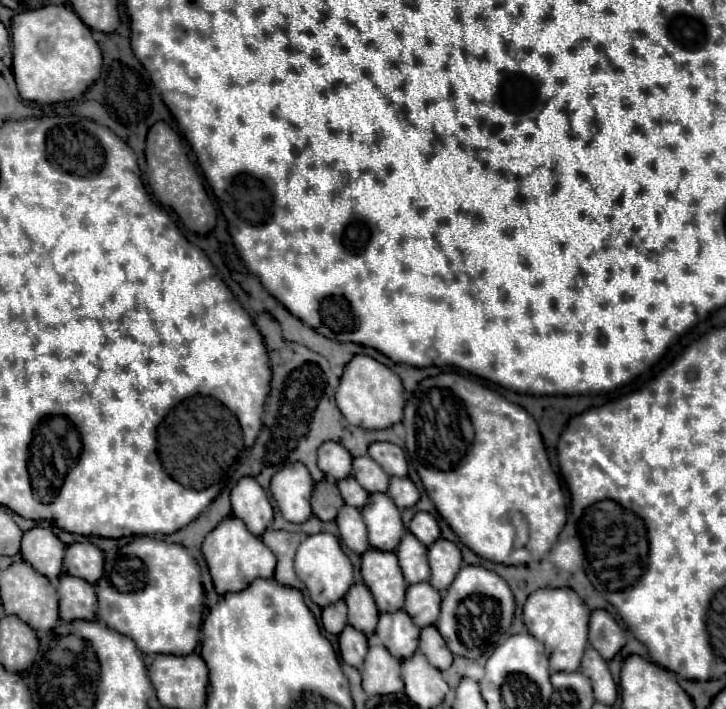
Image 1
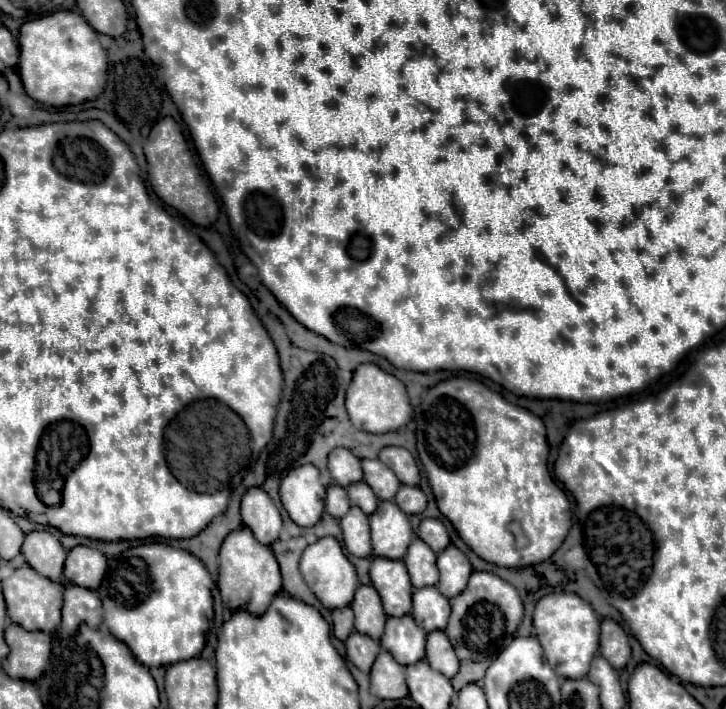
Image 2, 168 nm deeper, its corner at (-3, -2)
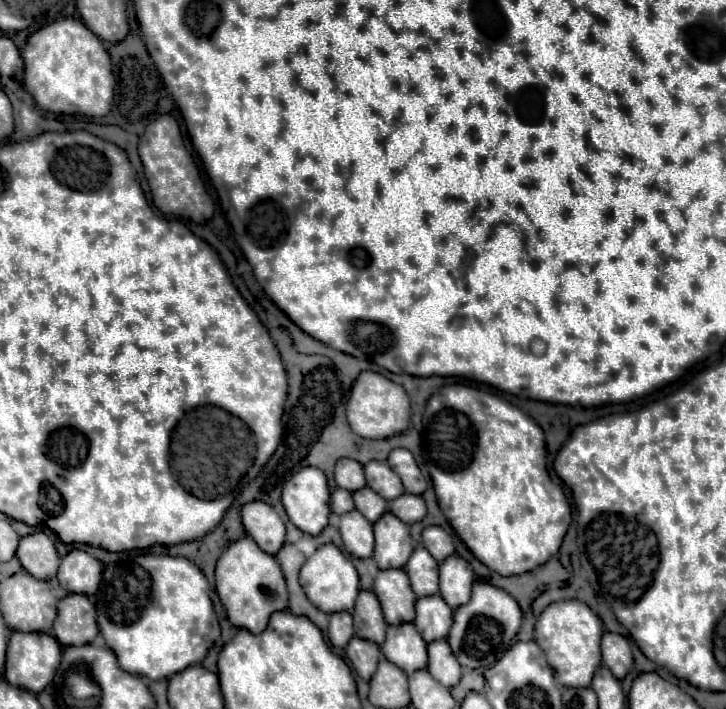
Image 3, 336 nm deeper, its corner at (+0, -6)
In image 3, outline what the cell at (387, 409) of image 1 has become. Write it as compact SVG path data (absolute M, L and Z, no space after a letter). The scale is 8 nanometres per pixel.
M360 372L358 380L354 382L348 410L346 410L348 422L352 432L356 432L362 438L390 438L394 434L400 434L410 424L410 400L400 384L394 384L386 376L378 372Z

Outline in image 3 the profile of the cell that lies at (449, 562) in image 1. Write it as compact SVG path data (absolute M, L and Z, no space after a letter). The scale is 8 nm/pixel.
M454 554L440 566L440 596L452 610L456 610L470 600L474 580L472 566Z

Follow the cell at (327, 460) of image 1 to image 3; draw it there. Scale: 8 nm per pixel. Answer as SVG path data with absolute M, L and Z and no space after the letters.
M350 458L338 460L334 478L336 478L336 484L340 488L346 488L350 492L356 492L356 490L360 490L360 488L366 486L364 466L360 462L356 462L356 460L350 460Z

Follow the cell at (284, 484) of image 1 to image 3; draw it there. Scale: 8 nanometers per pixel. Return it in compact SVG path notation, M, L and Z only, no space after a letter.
M302 468L282 490L282 504L294 526L310 536L318 536L328 526L330 490L326 474L318 468Z

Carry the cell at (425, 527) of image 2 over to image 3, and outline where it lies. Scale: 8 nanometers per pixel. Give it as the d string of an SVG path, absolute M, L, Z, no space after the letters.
M430 526L422 532L422 542L428 548L428 552L436 558L438 564L442 564L448 556L454 554L454 544L450 534L446 534L440 526Z

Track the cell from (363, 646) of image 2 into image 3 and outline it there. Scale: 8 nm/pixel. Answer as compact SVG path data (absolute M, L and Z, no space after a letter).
M354 636L346 646L346 656L350 658L356 674L364 680L370 680L380 660L380 646L372 644L370 640L360 640L358 636Z

